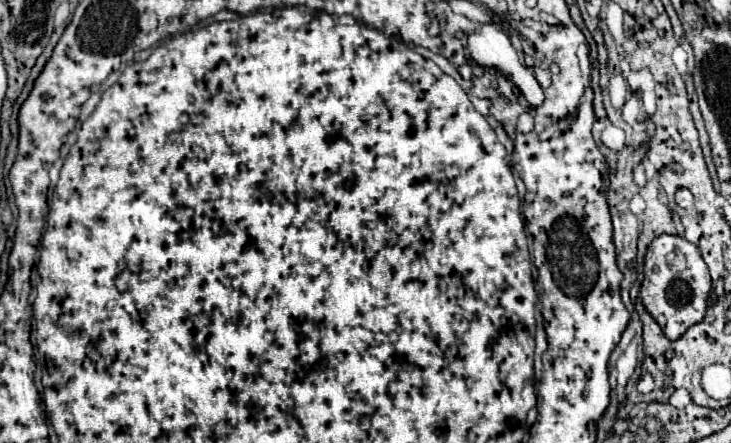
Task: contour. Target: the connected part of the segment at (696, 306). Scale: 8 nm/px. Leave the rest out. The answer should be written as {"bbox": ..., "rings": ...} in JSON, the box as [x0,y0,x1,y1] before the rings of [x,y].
{"bbox":[640,234,712,340],"rings":[[[662,234],[652,240],[646,254],[640,298],[644,308],[654,316],[670,340],[678,340],[678,336],[682,336],[690,326],[702,322],[708,308],[710,290],[712,280],[708,266],[692,242],[670,234]]]}

